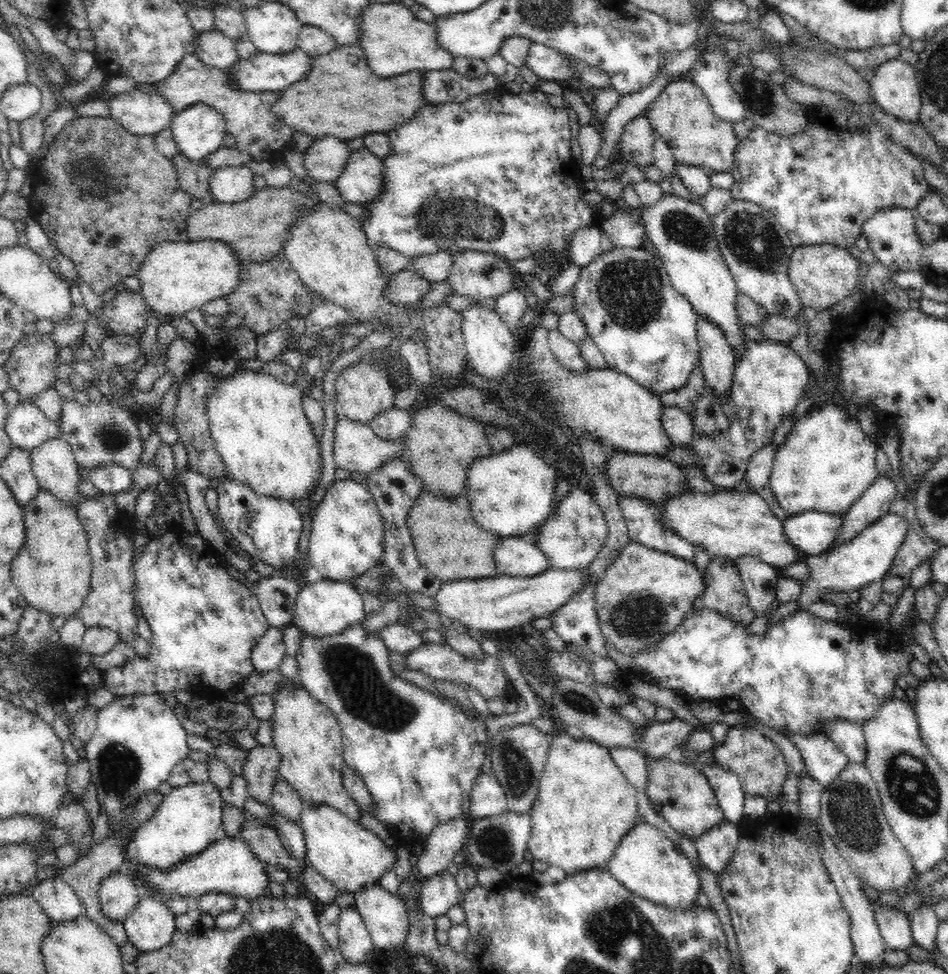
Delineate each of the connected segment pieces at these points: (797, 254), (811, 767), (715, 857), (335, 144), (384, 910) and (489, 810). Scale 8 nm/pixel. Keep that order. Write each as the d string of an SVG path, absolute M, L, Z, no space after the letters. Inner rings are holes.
M810 245L795 248L787 273L789 281L796 287L801 305L813 309L815 313L831 309L837 302L858 291L859 264L860 261L847 249L834 245Z
M823 733L801 737L801 734L785 734L798 748L807 771L826 788L845 767L849 758Z
M721 822L716 828L701 834L695 845L701 865L714 873L724 870L736 850L742 833L740 824Z
M334 137L314 138L313 143L303 152L306 174L318 182L334 182L343 172L343 166L347 164L350 152L352 150L350 150L346 141Z
M369 886L354 895L354 906L366 925L374 948L396 950L405 946L409 931L403 900L384 887Z
M482 773L471 790L469 817L471 820L496 816L508 811L507 798L494 773Z

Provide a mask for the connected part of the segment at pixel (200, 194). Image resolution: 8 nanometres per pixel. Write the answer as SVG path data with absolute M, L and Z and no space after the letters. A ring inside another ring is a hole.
M180 154L173 156L175 169L178 175L179 188L202 200L202 204L214 203L215 198L209 192L209 182L213 171L206 163L194 162Z

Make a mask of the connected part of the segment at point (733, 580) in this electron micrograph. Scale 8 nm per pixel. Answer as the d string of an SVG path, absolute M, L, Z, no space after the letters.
M714 558L708 564L704 575L707 583L704 594L695 600L693 610L716 610L728 619L750 624L755 618L748 604L748 597L742 584L736 561Z

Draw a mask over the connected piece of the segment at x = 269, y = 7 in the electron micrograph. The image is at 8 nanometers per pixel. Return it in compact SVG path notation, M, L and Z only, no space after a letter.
M260 1L254 8L242 12L248 29L248 37L259 53L281 54L297 48L299 33L303 24L300 24L296 14L288 6L280 2Z

